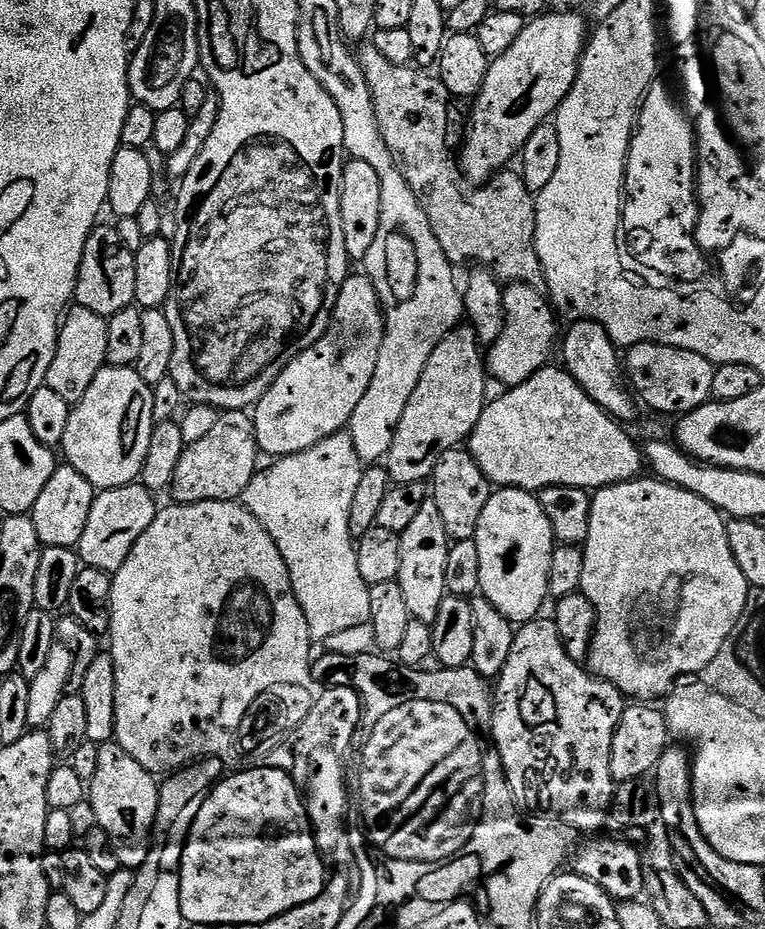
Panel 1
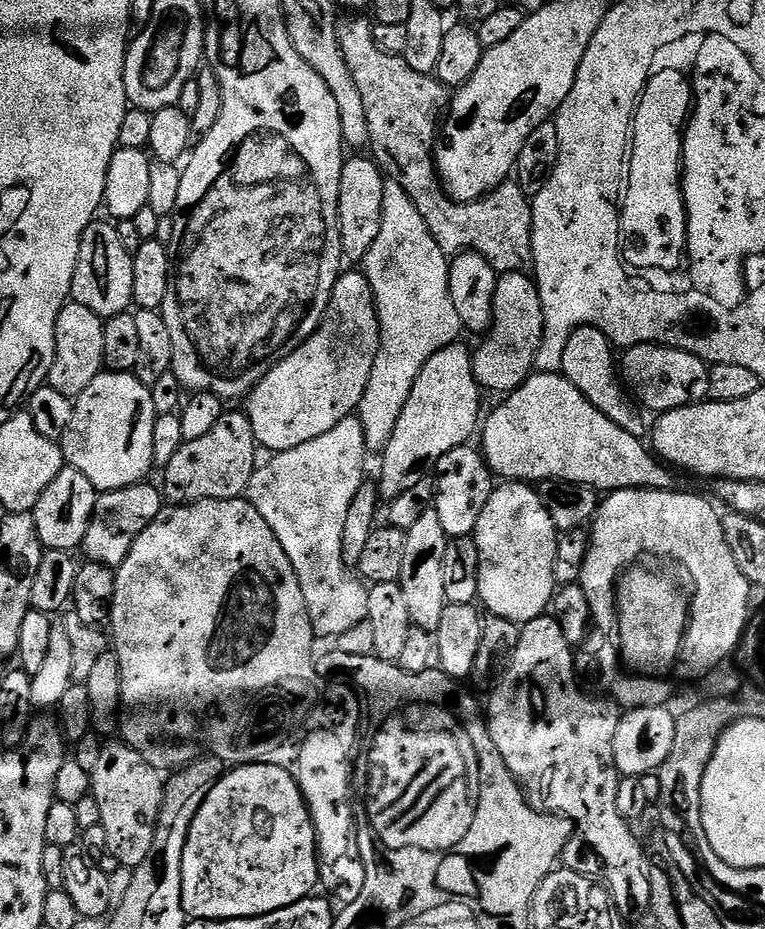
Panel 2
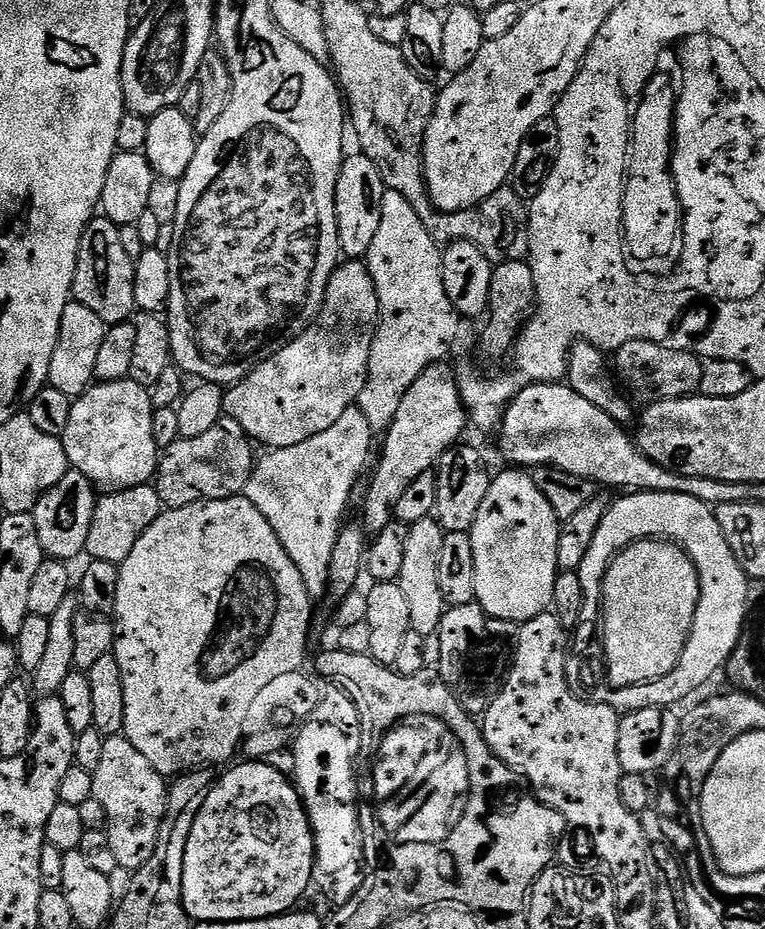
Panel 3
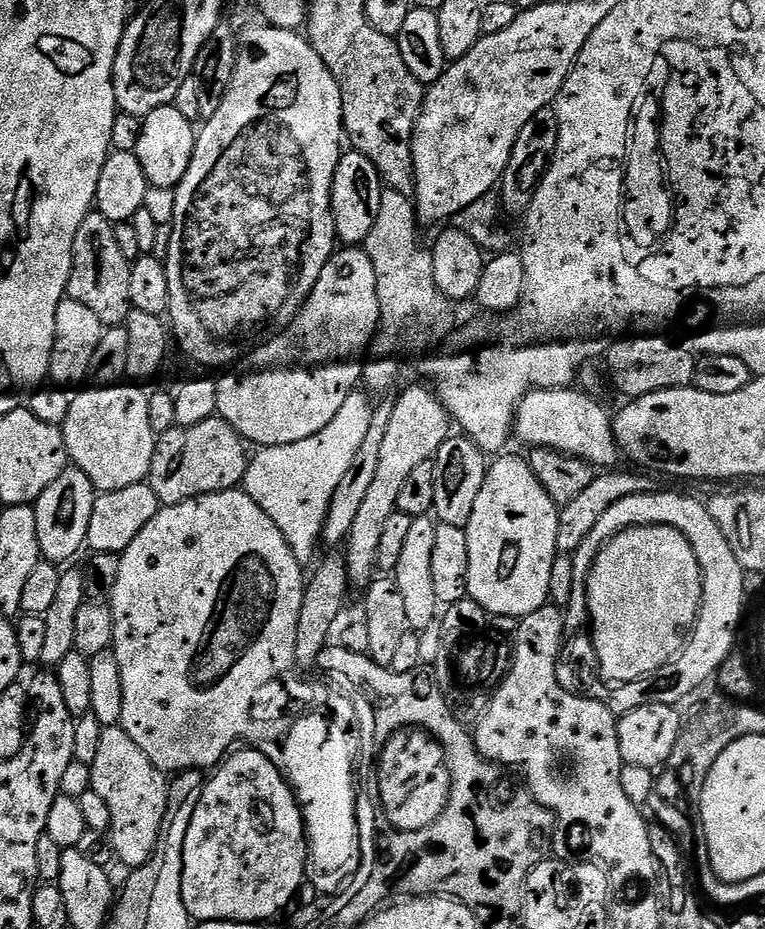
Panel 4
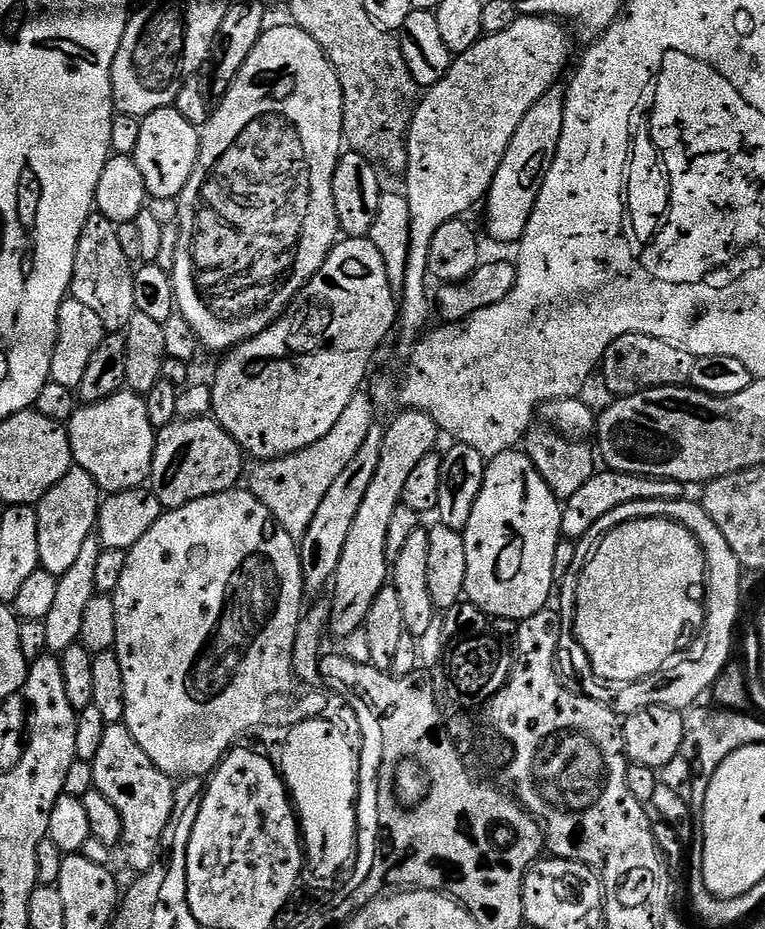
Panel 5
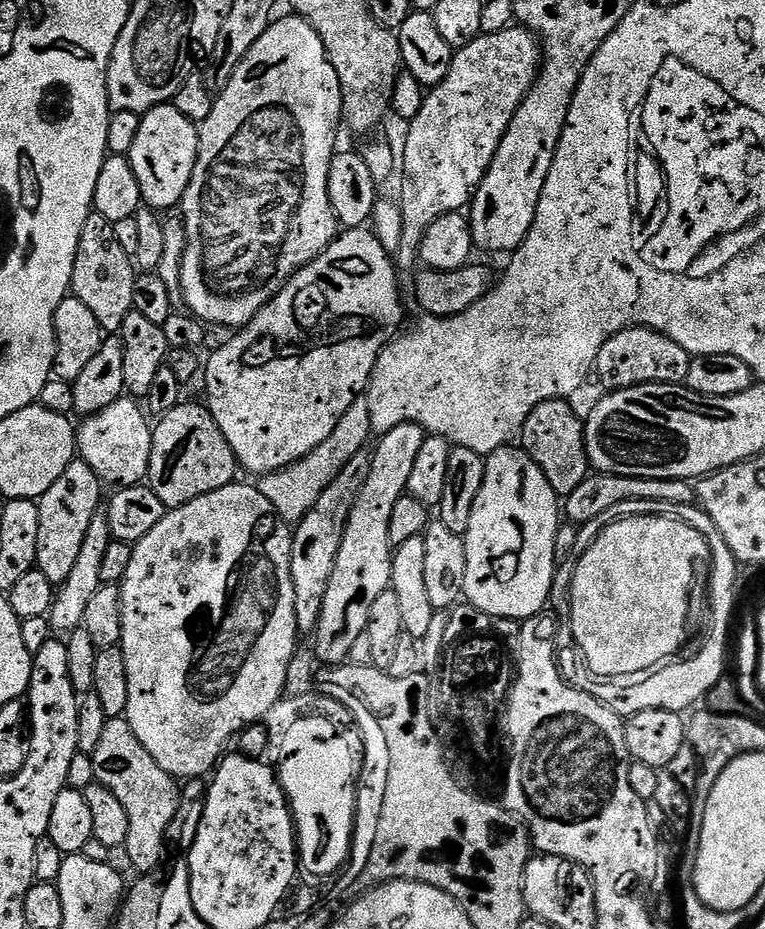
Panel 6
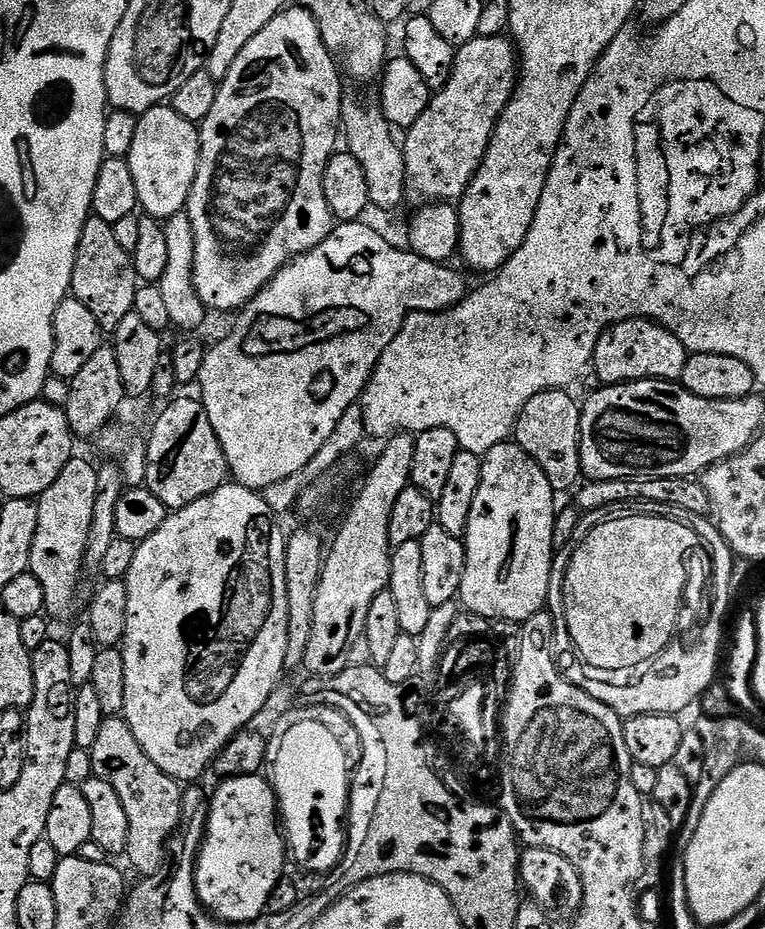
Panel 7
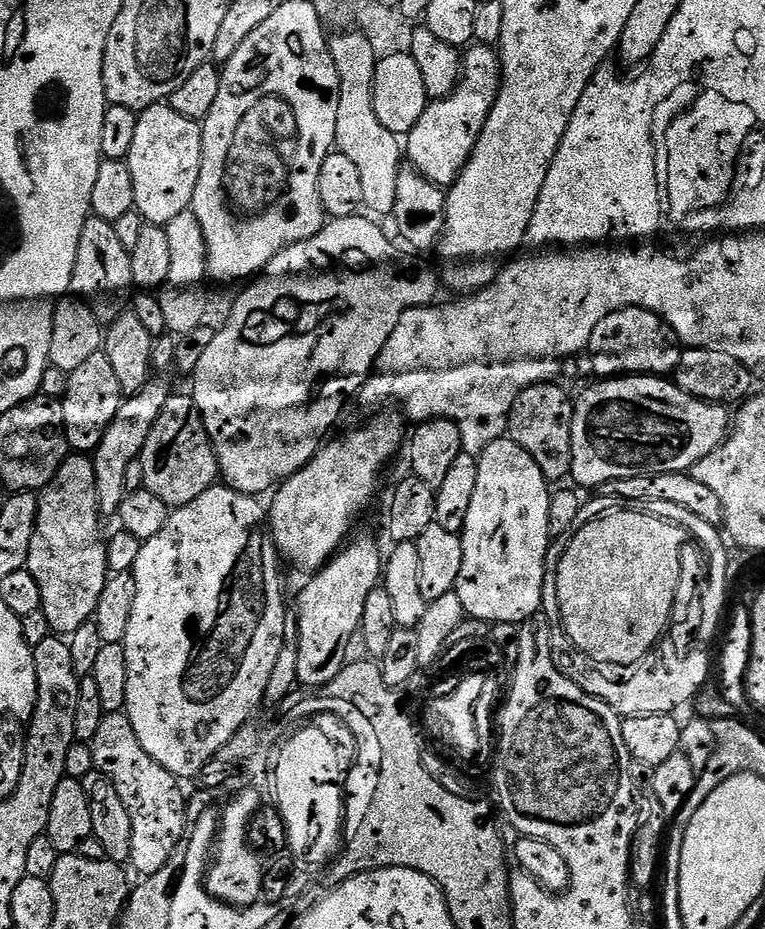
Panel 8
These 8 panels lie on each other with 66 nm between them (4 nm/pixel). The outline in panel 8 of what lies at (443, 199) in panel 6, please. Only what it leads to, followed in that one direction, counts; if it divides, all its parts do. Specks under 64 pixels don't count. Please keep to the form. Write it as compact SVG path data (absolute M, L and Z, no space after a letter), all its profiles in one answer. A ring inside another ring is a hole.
M486 44L469 47L462 56L462 71L456 89L446 98L431 101L427 105L429 108L417 118L408 144L406 140L406 160L429 183L445 190L456 183L476 149L486 118L490 118L490 110L500 93L501 79L497 49Z

